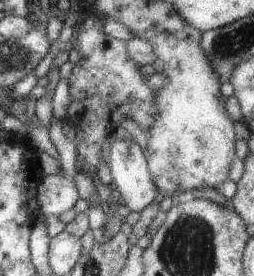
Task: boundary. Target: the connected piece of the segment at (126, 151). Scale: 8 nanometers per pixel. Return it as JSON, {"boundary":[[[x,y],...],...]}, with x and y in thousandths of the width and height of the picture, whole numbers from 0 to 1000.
{"boundary":[[[437,511],[429,612],[445,656],[472,692],[500,750],[516,764],[555,764],[614,721],[626,685],[606,663],[594,620],[587,616],[571,554],[535,511]]]}

